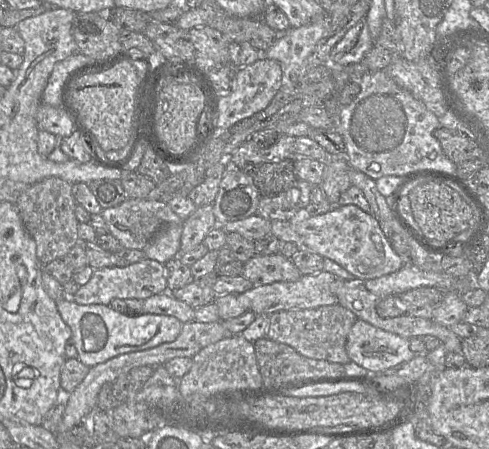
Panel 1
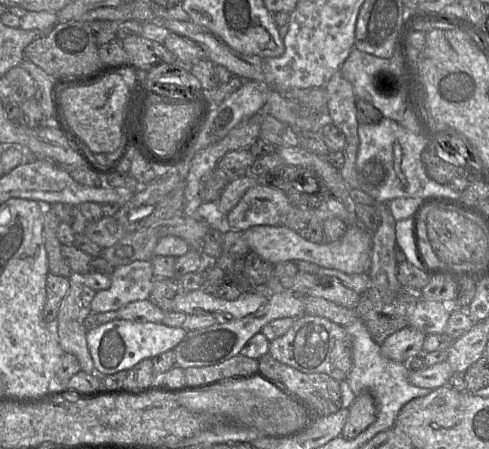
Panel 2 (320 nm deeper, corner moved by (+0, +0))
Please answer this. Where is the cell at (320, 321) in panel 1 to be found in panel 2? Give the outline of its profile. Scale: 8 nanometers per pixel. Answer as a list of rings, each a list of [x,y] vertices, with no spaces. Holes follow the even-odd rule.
[[[305,313],[295,319],[284,335],[270,342],[268,353],[300,372],[324,373],[339,382],[346,379],[352,367],[351,339],[345,327]]]

